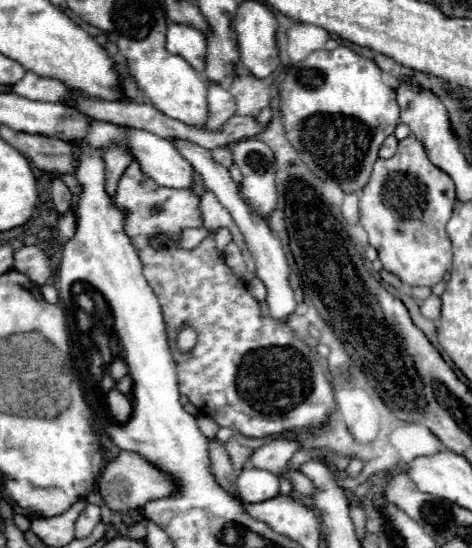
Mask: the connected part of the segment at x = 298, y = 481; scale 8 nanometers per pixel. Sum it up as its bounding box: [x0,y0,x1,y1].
[280,469,316,497]

